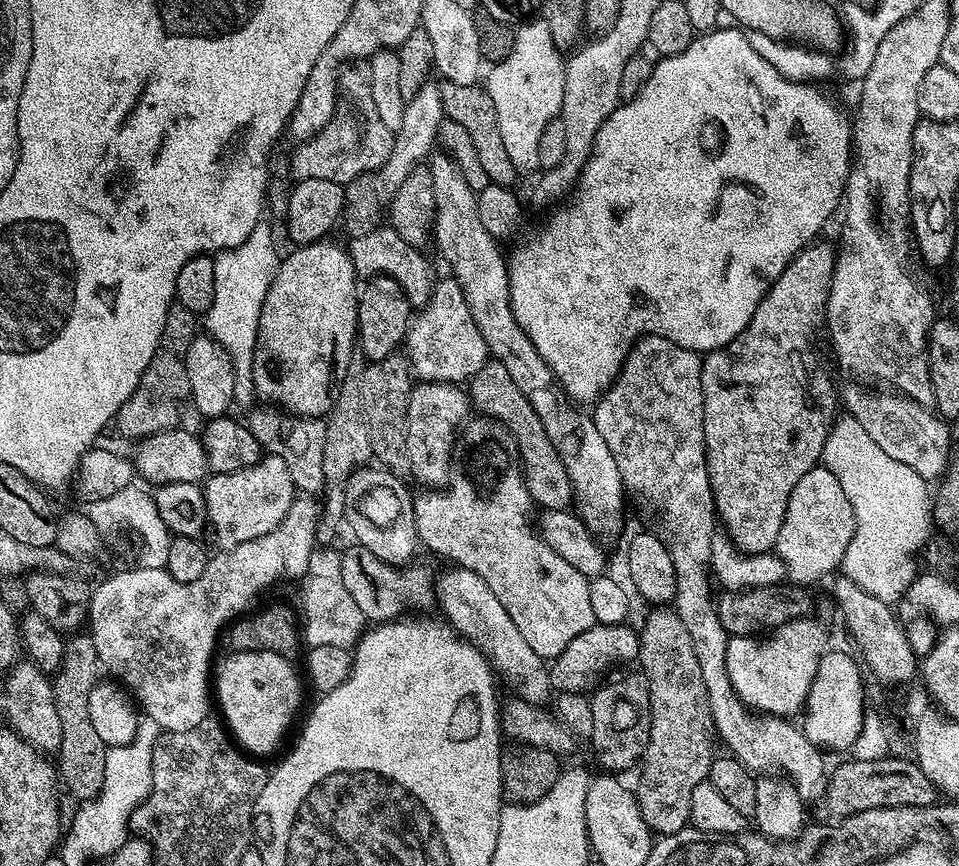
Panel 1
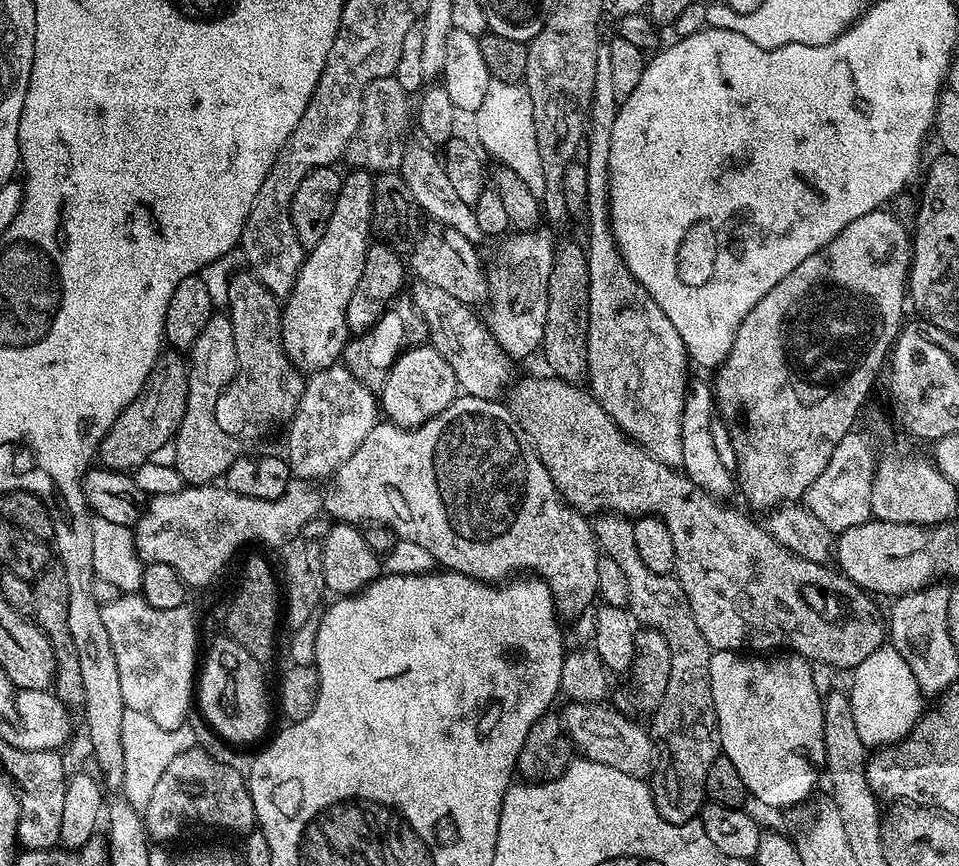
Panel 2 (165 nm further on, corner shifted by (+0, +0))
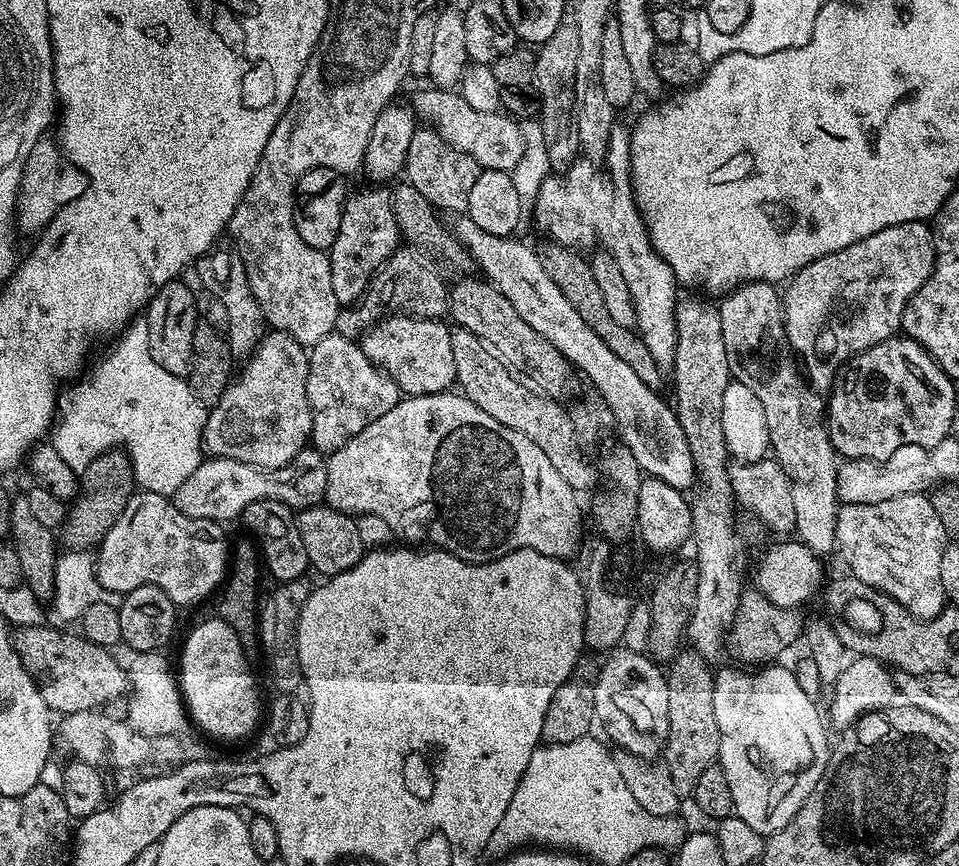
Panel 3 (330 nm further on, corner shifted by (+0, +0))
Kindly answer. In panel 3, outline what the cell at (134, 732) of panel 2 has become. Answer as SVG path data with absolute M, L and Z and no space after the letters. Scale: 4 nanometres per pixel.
M127 646L115 649L114 655L118 666L124 668L130 685L128 715L126 721L133 730L148 737L176 736L183 737L190 728L190 717L186 711L184 697L180 691L177 673L168 665L163 651L139 652Z

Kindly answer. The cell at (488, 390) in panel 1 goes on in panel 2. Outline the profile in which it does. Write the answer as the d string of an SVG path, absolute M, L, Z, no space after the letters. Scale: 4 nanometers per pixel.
M551 374L543 375L517 379L507 393L506 403L524 433L532 439L542 466L546 466L554 486L560 492L560 499L577 512L585 514L615 512L617 516L629 518L657 516L666 522L670 539L674 542L675 578L690 602L690 610L694 614L694 622L698 622L698 630L702 630L702 638L706 638L713 650L743 650L748 654L791 650L810 662L829 664L833 670L853 670L870 654L885 647L886 616L882 610L874 610L866 598L858 598L856 604L862 608L856 612L856 622L850 626L844 626L826 614L818 614L804 596L804 580L810 578L810 562L806 562L806 558L798 558L793 552L786 551L768 533L763 523L755 524L747 516L747 511L723 508L720 505L723 503L717 497L703 492L679 467L658 462L658 458L628 438L614 418L602 410L587 387L568 384Z

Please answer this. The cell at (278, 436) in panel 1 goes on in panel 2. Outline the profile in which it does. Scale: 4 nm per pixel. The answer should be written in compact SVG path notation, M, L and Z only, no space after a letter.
M238 270L230 278L230 294L226 305L226 314L232 319L234 330L234 350L238 354L234 378L224 388L218 398L216 417L218 426L226 430L226 434L239 437L240 432L260 432L267 424L280 424L291 421L300 404L300 396L304 393L305 377L299 368L295 368L284 349L282 342L281 301L250 270Z

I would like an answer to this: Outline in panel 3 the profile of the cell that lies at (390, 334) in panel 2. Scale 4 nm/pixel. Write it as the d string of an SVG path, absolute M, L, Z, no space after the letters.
M397 250L372 276L363 296L354 304L341 307L336 319L335 335L356 340L374 327L379 320L393 314L417 316L423 320L438 320L450 312L450 288L439 271L429 266L415 251Z

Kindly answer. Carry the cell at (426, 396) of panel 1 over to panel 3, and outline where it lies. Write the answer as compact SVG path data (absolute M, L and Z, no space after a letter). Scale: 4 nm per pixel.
M393 314L385 316L384 319L369 328L363 336L359 337L358 343L370 358L392 381L400 387L404 396L433 396L439 392L447 392L456 384L456 371L454 370L454 349L450 347L450 338L453 329L444 325L443 319L423 320L417 316L407 314Z

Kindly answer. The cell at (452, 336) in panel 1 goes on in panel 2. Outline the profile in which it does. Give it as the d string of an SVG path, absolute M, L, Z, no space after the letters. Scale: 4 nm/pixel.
M548 226L533 228L531 232L513 231L503 241L500 261L487 269L486 323L498 346L516 362L526 359L544 342L550 272L558 251L557 237L552 237L551 231L553 229Z

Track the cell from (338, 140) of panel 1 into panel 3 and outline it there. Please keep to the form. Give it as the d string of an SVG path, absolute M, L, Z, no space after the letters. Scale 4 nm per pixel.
M435 86L427 87L422 89L421 92L413 94L412 100L410 99L410 107L427 127L437 132L447 144L454 146L454 150L464 152L470 158L474 158L474 162L478 162L481 169L484 170L498 170L511 174L522 162L523 134L520 130L521 125L513 117L500 110L494 112L474 110L474 106L470 106L470 102L466 102L466 98L460 95L459 91L445 90Z

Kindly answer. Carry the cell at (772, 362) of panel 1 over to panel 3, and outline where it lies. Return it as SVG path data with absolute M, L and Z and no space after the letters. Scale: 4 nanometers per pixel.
M915 220L914 222L902 222L898 226L886 226L886 230L878 230L878 234L870 234L866 238L862 238L858 242L854 242L850 246L838 250L834 254L826 254L822 258L810 262L810 266L806 266L802 271L796 273L791 280L787 281L785 288L788 289L785 290L784 288L782 292L784 339L787 347L802 361L803 375L806 377L808 384L810 384L816 392L820 394L827 393L829 389L831 389L832 383L836 381L836 373L839 372L848 361L854 359L859 352L865 352L870 346L874 346L883 340L888 340L891 336L897 335L897 333L901 331L900 319L902 318L902 310L906 310L906 306L910 302L912 295L922 287L926 282L926 278L930 278L935 261L936 255L934 254L931 227L923 220Z

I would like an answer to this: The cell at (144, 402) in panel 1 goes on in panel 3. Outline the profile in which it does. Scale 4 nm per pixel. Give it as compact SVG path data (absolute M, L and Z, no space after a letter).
M113 450L94 458L94 462L90 462L90 466L83 469L82 491L67 509L66 519L62 525L65 544L63 547L68 550L88 550L91 549L91 544L92 547L99 545L110 530L110 526L118 522L122 510L133 495L132 463L128 461L127 452Z

